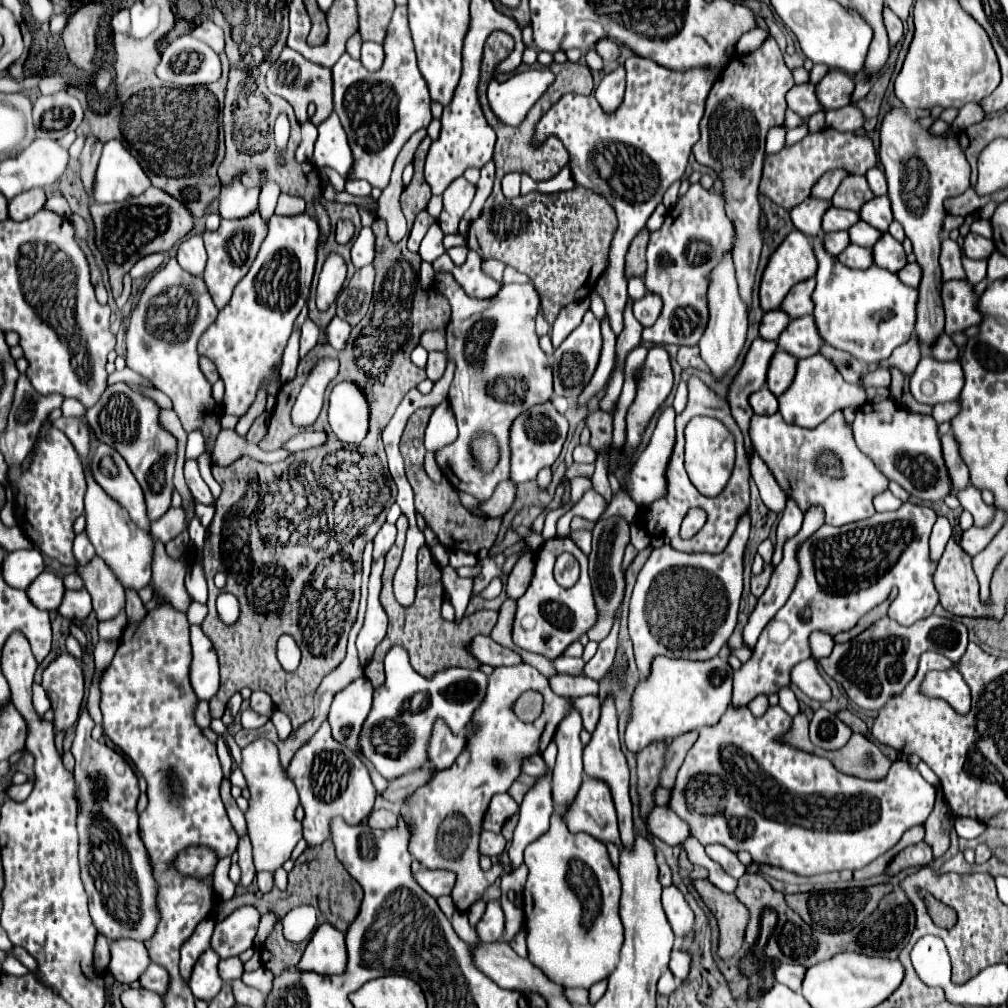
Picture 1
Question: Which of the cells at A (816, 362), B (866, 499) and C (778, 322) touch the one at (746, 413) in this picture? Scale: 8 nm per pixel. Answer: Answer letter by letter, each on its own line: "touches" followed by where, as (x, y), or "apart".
A: apart
B: touches (748, 423)
C: touches (766, 339)

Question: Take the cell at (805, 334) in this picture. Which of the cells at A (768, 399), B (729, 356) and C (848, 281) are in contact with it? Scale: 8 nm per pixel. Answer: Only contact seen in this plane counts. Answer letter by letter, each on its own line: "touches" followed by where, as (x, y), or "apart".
A: apart
B: apart
C: touches (816, 329)

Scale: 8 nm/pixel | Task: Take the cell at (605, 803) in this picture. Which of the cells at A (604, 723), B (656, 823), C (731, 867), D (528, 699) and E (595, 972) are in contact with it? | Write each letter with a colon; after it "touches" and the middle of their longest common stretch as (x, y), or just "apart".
A: touches (613, 804)
B: apart
C: apart
D: apart
E: touches (581, 831)

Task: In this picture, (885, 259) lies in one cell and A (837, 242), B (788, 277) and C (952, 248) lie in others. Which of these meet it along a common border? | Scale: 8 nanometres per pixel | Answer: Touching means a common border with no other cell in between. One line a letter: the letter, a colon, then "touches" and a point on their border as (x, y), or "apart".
A: apart
B: apart
C: apart

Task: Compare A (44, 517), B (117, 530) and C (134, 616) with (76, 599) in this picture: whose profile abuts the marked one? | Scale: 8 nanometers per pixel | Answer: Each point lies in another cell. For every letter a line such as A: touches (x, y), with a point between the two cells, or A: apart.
A: apart
B: apart
C: apart

